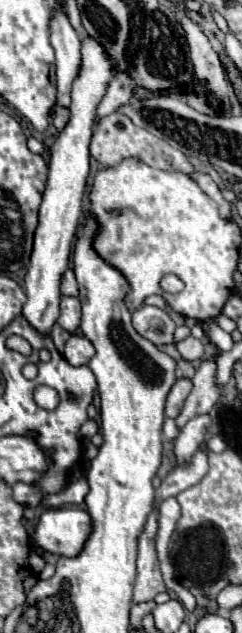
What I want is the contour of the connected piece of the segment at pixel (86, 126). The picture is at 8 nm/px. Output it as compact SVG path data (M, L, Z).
M94 36L82 38L82 68L72 86L70 120L64 130L50 144L50 166L44 190L44 200L40 206L38 228L34 232L34 250L30 256L30 266L24 278L28 302L22 308L22 316L40 332L50 332L52 324L60 312L60 278L68 268L68 256L72 240L82 216L82 198L88 178L88 144L94 132L98 100L106 94L110 80L114 78L114 60L106 56L106 48L94 40Z

